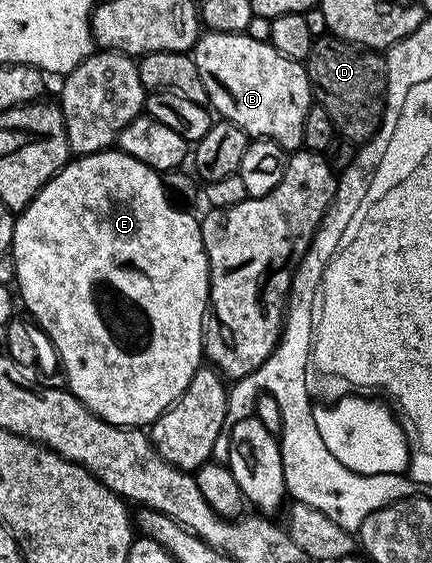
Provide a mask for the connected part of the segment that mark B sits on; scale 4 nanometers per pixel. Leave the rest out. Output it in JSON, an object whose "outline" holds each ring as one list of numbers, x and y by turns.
{"outline":[[214,30,202,33,191,53,195,60,195,68,199,68,199,76,203,79,203,88,207,88,208,105,224,121,233,122,254,139,270,138,287,152,302,149,303,120,307,120,309,107,315,102,313,89,302,63,283,56,283,52,276,50,272,42,251,40,251,36,246,33,224,34]]}

